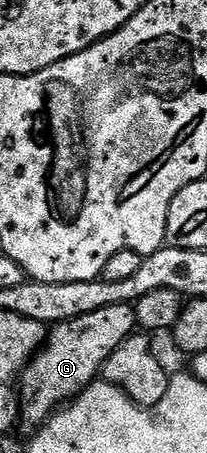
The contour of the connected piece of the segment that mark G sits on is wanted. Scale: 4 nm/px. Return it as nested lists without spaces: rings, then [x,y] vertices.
[[[132,304],[103,307],[103,311],[91,311],[91,315],[52,326],[47,340],[19,377],[19,393],[24,401],[20,416],[26,417],[33,427],[48,421],[54,410],[98,380],[102,365],[137,328],[137,314]]]

